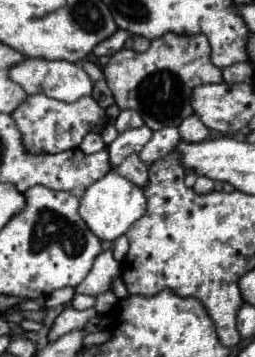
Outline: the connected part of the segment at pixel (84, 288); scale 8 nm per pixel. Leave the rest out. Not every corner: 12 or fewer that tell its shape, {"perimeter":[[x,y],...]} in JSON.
{"perimeter":[[112,251],[96,257],[76,293],[98,297],[120,277],[120,263]]}

